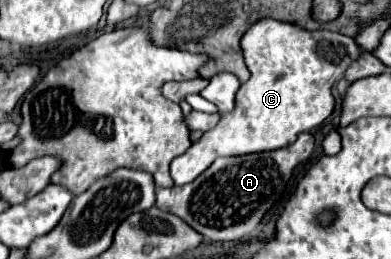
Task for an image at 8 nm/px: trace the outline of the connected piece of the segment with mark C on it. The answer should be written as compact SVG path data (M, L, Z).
M263 19L255 23L241 39L241 49L245 55L245 63L251 71L251 77L247 83L243 83L235 97L235 111L229 115L221 115L221 123L209 133L203 133L203 137L193 143L183 155L175 157L171 161L171 177L175 185L187 185L189 181L195 181L217 157L225 155L247 155L247 153L259 153L259 151L273 151L287 147L295 143L297 135L303 131L311 131L319 127L335 109L335 99L331 93L331 87L341 75L347 71L347 67L359 59L363 49L353 37L317 29L307 31L293 23L283 23L275 19Z

